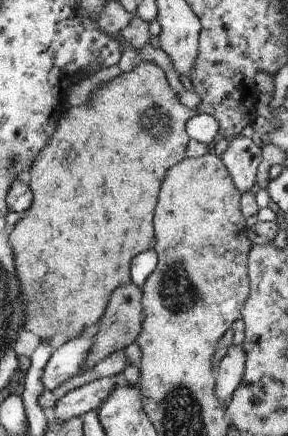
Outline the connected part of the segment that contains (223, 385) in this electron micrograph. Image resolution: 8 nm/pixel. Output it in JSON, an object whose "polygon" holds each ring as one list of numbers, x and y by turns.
{"polygon":[[241,345,229,346,219,363,217,371,217,393,221,402,231,399,235,388,241,383,245,369,246,353]]}

